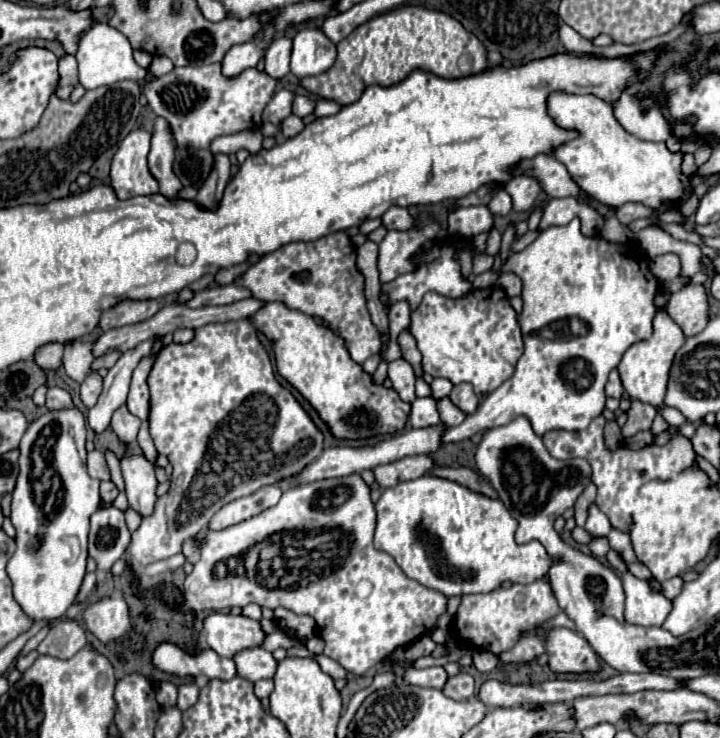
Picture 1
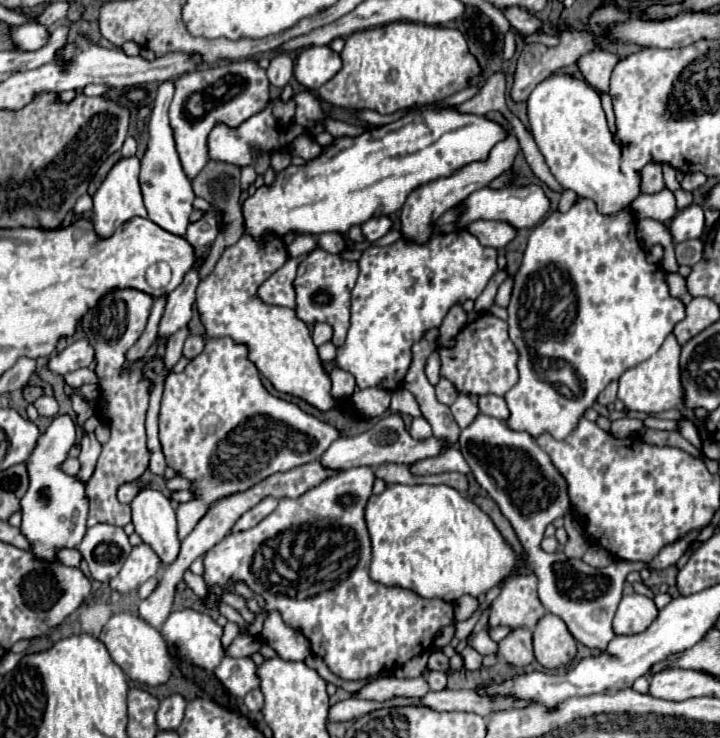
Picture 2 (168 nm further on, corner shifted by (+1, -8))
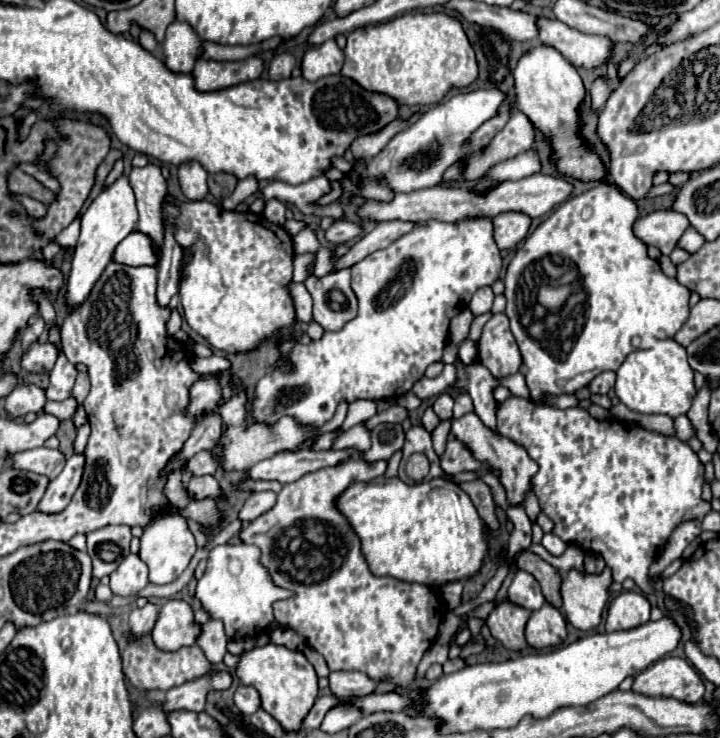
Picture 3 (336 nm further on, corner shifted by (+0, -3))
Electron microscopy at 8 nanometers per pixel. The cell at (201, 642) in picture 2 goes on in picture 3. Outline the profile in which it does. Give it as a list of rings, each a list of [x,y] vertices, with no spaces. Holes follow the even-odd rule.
[[[167,600],[159,608],[157,622],[151,630],[153,644],[167,652],[195,644],[197,634],[199,624],[193,620],[193,610],[185,600]]]

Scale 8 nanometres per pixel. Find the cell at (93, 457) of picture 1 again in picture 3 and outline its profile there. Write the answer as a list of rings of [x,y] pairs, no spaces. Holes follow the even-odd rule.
[[[45,446],[15,452],[11,456],[11,468],[45,474],[49,480],[59,476],[59,472],[63,470],[63,464],[65,464],[63,454],[59,450],[51,450],[51,448],[45,448]]]

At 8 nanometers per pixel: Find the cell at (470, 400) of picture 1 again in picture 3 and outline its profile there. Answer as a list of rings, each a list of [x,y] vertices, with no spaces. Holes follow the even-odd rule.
[[[459,394],[457,398],[455,398],[455,408],[453,408],[453,418],[455,416],[465,416],[465,414],[469,414],[473,410],[473,402],[471,402],[471,398],[469,398],[469,394]]]

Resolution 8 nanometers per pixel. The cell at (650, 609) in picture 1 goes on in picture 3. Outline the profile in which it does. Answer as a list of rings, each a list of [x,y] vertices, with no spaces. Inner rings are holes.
[[[621,592],[615,596],[607,608],[607,620],[605,630],[631,630],[649,620],[649,602],[643,594],[637,592]]]

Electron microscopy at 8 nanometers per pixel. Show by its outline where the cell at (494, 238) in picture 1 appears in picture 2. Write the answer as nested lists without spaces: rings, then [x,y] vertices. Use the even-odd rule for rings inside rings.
[[[464,229],[456,233],[438,235],[426,245],[414,245],[406,243],[404,239],[398,239],[390,247],[366,249],[358,261],[360,277],[352,291],[352,325],[348,331],[346,345],[338,349],[336,363],[356,377],[360,389],[384,387],[394,391],[402,387],[412,357],[410,345],[422,339],[426,329],[440,327],[448,309],[456,301],[475,300],[482,293],[488,281],[498,271],[496,257],[496,249],[480,245],[478,239]]]

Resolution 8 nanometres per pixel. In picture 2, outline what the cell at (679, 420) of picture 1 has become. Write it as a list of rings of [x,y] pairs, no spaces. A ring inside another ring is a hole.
[[[682,417],[682,419],[678,419],[678,433],[686,439],[686,441],[690,441],[696,449],[700,449],[702,447],[702,441],[700,441],[700,435],[698,435],[698,431],[694,429],[694,425],[686,419],[686,417]]]

